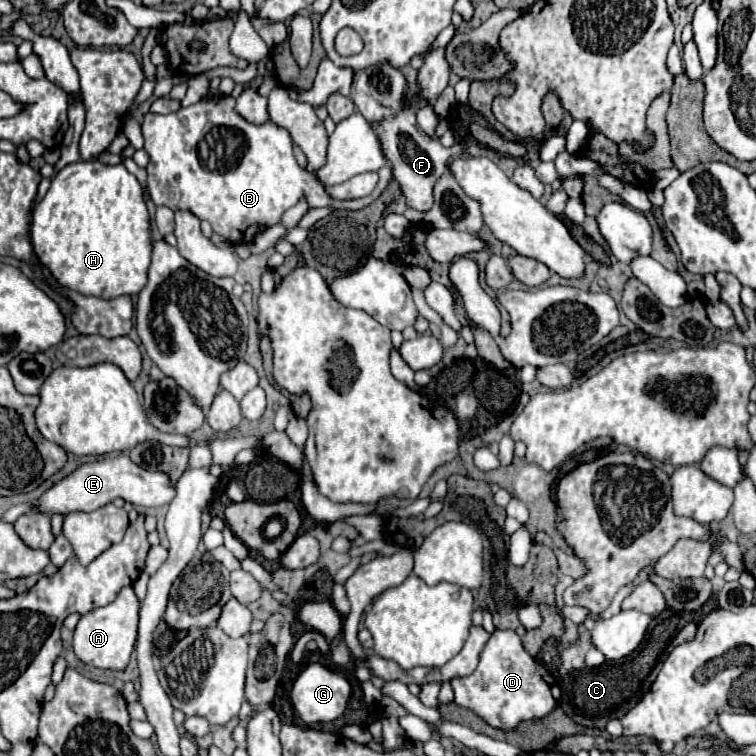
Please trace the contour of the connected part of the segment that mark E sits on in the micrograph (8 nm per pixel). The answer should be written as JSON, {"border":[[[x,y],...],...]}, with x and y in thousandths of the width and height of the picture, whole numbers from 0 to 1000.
{"border":[[[169,601],[143,603],[124,611],[114,611],[103,616],[95,627],[77,635],[69,646],[63,646],[45,667],[45,677],[53,680],[95,680],[95,677],[122,677],[153,659],[164,659],[167,664],[177,669],[217,669],[228,664],[230,643],[225,640],[225,632],[212,624],[196,624],[185,616],[180,616]]]}

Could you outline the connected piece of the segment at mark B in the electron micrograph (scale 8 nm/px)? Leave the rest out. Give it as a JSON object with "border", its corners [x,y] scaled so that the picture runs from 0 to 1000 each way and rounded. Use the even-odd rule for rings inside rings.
{"border":[[[272,127],[265,135],[238,143],[233,151],[204,151],[196,148],[190,153],[190,169],[188,177],[193,183],[193,201],[198,206],[196,217],[196,246],[198,246],[198,262],[206,272],[222,272],[228,278],[249,278],[265,291],[275,291],[280,296],[280,304],[291,312],[296,312],[307,323],[331,323],[339,310],[347,304],[362,299],[370,294],[373,283],[386,275],[399,259],[407,262],[407,270],[421,272],[444,272],[458,278],[476,278],[487,270],[492,270],[513,246],[519,238],[519,220],[508,220],[503,225],[503,241],[497,251],[476,262],[471,267],[444,267],[434,262],[434,257],[426,251],[426,246],[418,241],[413,230],[407,230],[402,222],[394,220],[389,204],[386,204],[386,183],[381,172],[352,161],[347,167],[325,161],[312,148],[312,130],[307,127]],[[272,153],[275,153],[275,220],[272,220],[272,204],[270,204],[270,185],[272,185]]]}

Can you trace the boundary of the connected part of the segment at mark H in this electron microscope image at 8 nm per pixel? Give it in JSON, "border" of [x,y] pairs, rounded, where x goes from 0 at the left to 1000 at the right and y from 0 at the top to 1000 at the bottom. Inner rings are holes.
{"border":[[[103,212],[85,220],[71,235],[63,257],[45,275],[42,320],[50,341],[66,354],[79,378],[101,384],[111,392],[153,394],[161,389],[183,389],[193,378],[196,347],[201,336],[201,302],[188,249],[164,217],[135,217]]]}

